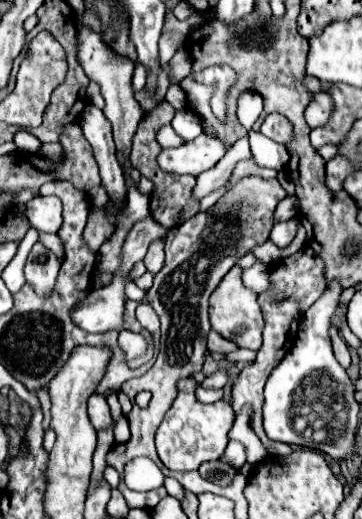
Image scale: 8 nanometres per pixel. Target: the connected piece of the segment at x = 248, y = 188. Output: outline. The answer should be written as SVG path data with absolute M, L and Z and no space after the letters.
M246 177L238 181L228 195L220 197L212 209L206 213L198 213L184 221L182 225L174 227L168 231L166 237L166 263L156 273L154 285L150 287L146 301L154 307L162 321L162 347L156 357L154 367L138 377L130 379L122 385L122 391L134 401L136 393L148 389L152 393L152 399L148 407L140 409L136 403L132 411L128 413L128 423L130 423L130 441L122 445L122 453L116 455L112 451L108 455L108 463L118 469L118 473L124 471L126 463L132 461L138 455L150 457L154 463L162 470L164 475L174 477L180 481L180 485L196 495L210 491L216 493L220 491L218 485L204 481L198 471L192 473L174 473L166 468L156 455L156 445L154 445L154 433L158 429L158 423L162 421L164 413L176 399L176 383L184 377L190 377L194 371L202 369L204 355L206 355L206 335L210 331L210 319L208 319L208 299L212 291L218 287L222 277L234 267L236 259L250 251L254 245L260 245L268 239L270 229L272 229L272 213L276 205L286 197L284 187L280 185L278 179L260 179L260 177Z

